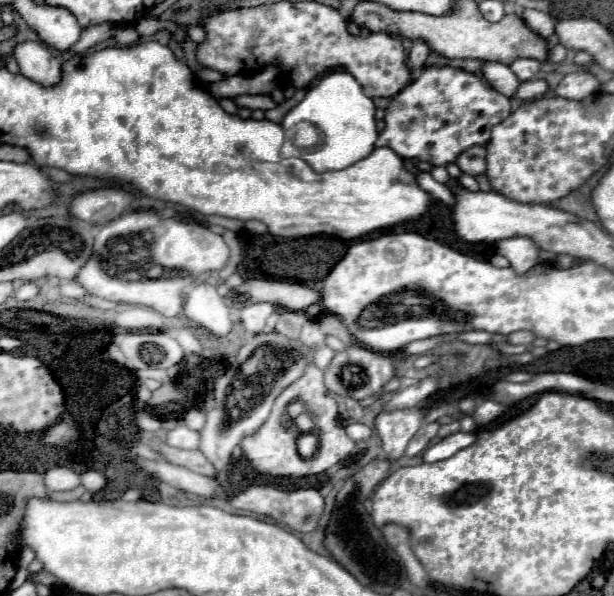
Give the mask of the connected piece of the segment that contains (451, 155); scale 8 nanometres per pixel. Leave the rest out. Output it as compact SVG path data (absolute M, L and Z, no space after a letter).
M449 66L425 68L413 84L391 98L385 112L385 130L375 148L391 148L401 158L419 158L433 166L447 166L473 144L485 146L491 128L511 114L511 100L487 86L483 78Z

